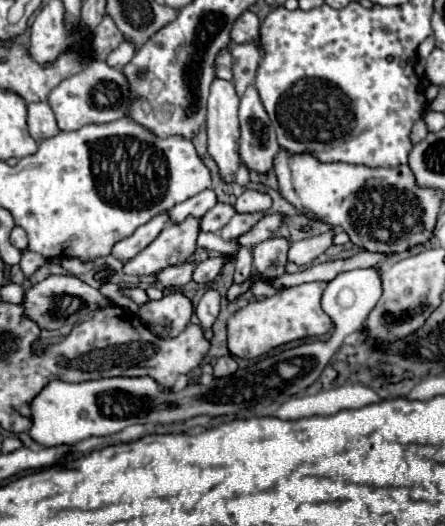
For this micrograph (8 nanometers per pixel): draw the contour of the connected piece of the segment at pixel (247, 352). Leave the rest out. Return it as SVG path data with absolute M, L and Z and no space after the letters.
M310 282L292 288L284 288L270 298L250 302L246 308L234 312L226 324L228 328L228 352L236 358L258 358L276 346L292 340L322 336L332 328L332 320L320 308L320 296L326 282Z

